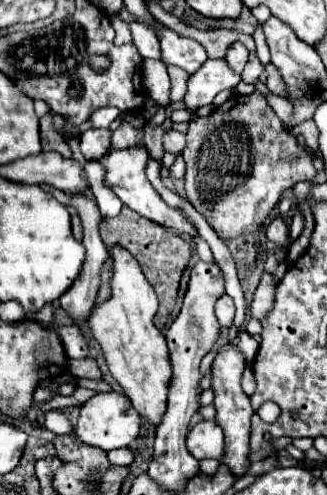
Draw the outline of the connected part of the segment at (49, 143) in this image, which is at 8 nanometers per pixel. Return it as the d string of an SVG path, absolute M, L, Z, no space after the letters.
M50 114L40 118L40 140L42 140L42 152L58 152L64 158L72 156L68 142L54 130Z

